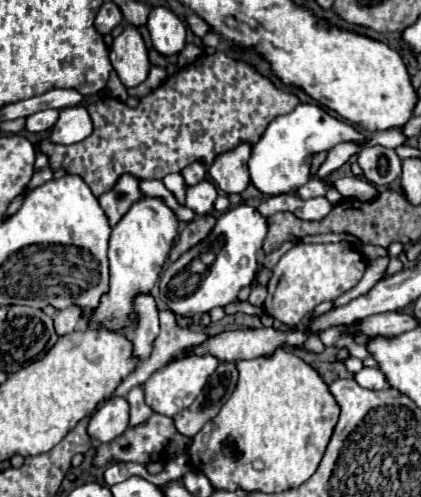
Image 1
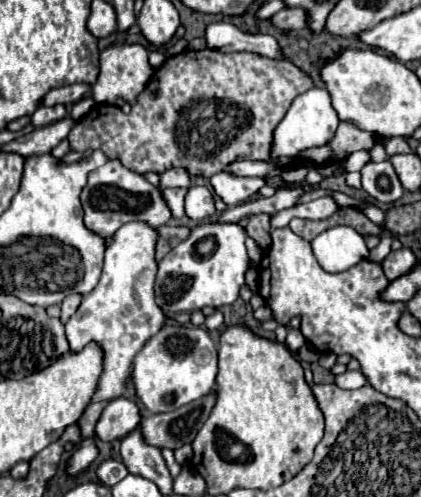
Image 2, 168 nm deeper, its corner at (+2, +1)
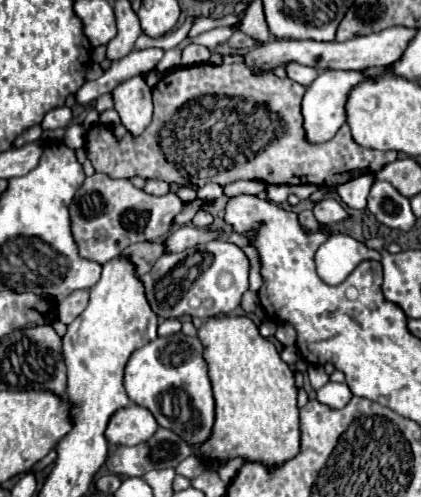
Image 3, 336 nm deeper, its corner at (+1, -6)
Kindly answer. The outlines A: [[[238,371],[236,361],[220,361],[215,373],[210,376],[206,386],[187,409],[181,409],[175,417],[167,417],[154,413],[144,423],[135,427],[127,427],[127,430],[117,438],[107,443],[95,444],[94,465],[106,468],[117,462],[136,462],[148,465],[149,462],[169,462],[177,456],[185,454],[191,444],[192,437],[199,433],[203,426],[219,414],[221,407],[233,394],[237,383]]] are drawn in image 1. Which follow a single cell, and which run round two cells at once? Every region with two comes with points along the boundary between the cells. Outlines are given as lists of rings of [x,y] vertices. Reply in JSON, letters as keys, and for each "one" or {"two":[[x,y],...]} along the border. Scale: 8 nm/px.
{"A":{"two":[[172,417],[174,427],[183,435],[191,438]]}}

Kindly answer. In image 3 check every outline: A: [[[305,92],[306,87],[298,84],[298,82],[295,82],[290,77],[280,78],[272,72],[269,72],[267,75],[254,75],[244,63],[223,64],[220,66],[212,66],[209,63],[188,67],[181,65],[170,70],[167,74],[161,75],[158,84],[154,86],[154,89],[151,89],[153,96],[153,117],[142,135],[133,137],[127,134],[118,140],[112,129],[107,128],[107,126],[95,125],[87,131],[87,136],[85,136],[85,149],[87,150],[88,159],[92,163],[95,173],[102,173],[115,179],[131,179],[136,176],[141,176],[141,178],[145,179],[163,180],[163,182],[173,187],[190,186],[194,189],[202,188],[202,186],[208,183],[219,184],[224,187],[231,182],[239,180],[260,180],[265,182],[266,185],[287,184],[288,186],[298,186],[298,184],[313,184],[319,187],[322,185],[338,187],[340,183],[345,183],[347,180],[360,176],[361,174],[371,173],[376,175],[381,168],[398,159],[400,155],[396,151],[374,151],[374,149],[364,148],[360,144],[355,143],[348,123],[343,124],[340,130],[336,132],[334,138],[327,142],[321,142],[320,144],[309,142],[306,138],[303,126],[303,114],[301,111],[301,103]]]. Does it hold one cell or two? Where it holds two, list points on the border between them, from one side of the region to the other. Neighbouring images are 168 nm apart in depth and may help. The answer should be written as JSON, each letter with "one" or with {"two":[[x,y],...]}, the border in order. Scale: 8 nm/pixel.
{"A":"one"}

